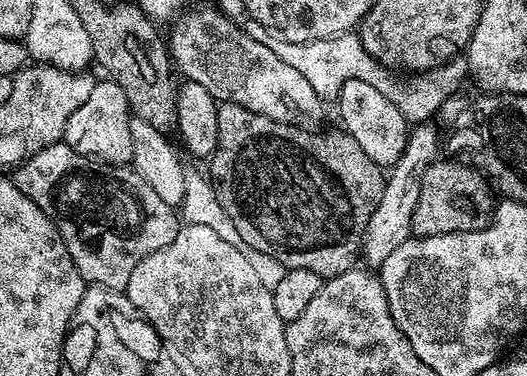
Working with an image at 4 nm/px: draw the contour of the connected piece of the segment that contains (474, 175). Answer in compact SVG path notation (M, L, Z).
M436 161L425 172L421 181L421 197L417 197L417 209L413 209L412 236L424 239L487 226L493 211L492 188L476 168L463 163Z

